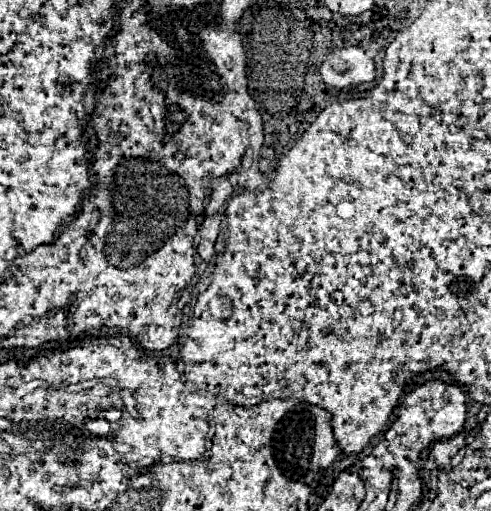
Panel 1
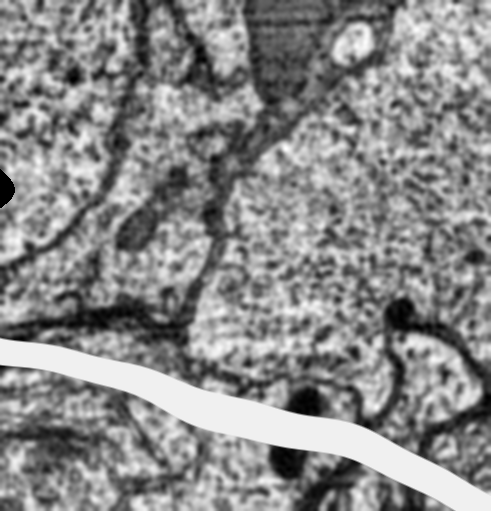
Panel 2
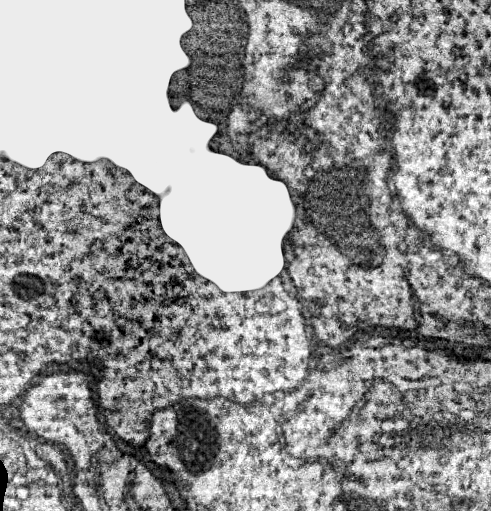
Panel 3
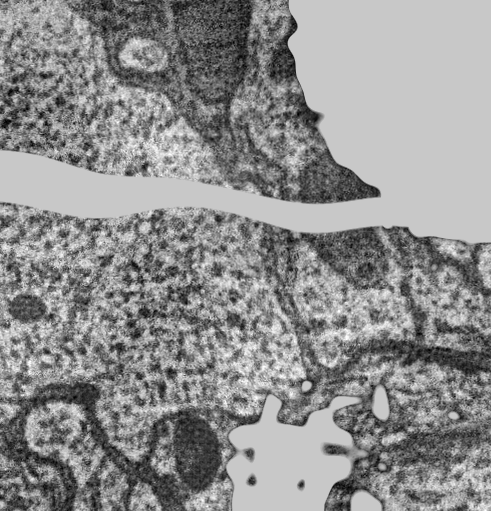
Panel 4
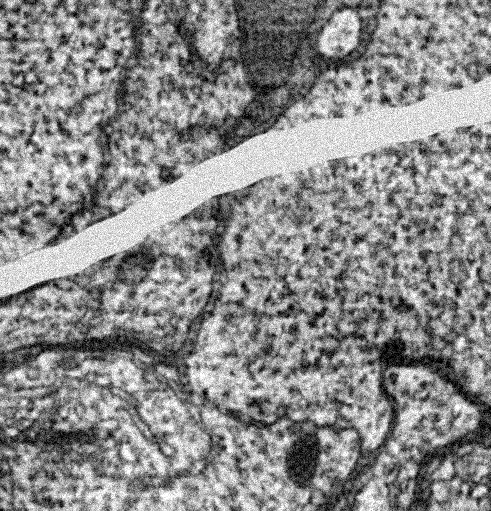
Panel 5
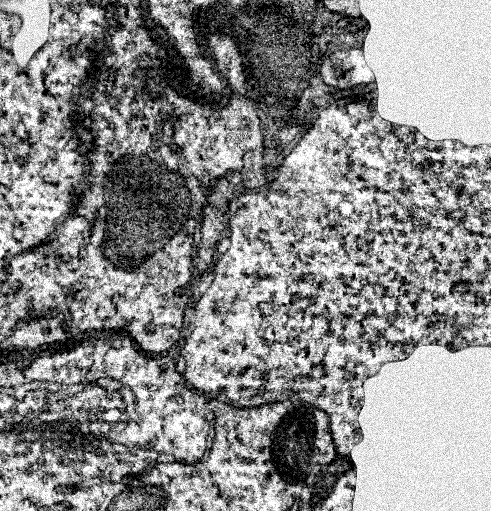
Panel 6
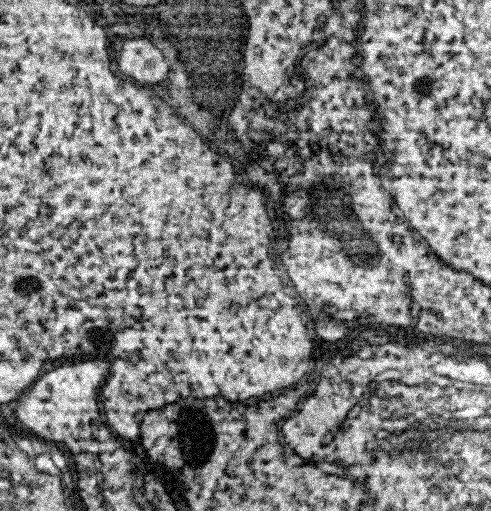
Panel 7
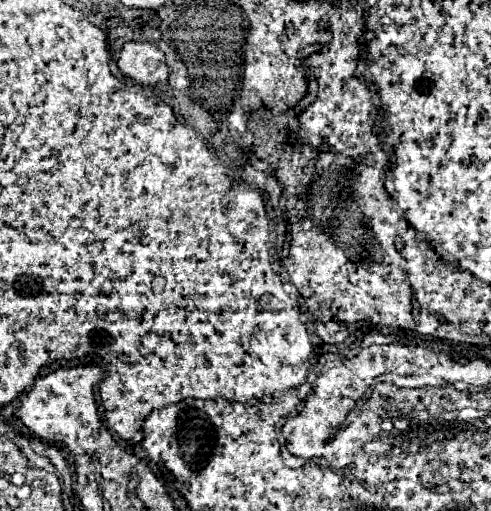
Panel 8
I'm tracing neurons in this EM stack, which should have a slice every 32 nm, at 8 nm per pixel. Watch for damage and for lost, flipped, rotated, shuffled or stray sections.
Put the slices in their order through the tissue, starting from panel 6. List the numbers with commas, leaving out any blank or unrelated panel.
6, 1, 4, 3, 8, 7, 2, 5

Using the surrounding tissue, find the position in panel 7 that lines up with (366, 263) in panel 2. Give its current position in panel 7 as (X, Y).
(133, 287)

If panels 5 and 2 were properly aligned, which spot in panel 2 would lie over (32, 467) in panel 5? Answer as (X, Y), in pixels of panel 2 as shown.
(26, 459)

